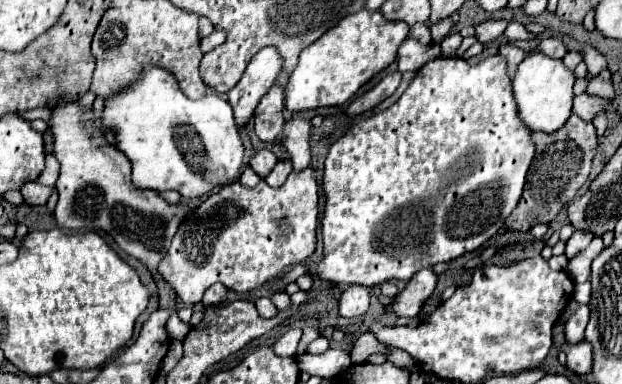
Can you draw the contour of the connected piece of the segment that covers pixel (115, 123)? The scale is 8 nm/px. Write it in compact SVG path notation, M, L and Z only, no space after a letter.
M145 66L137 82L111 94L111 98L105 100L101 120L103 128L107 132L113 132L115 148L121 150L131 160L133 164L131 178L133 184L139 188L151 188L157 192L177 190L183 198L193 200L213 192L215 186L229 184L241 170L243 142L235 126L233 108L229 106L229 102L219 94L205 94L199 100L187 98L181 92L173 74L163 68Z

